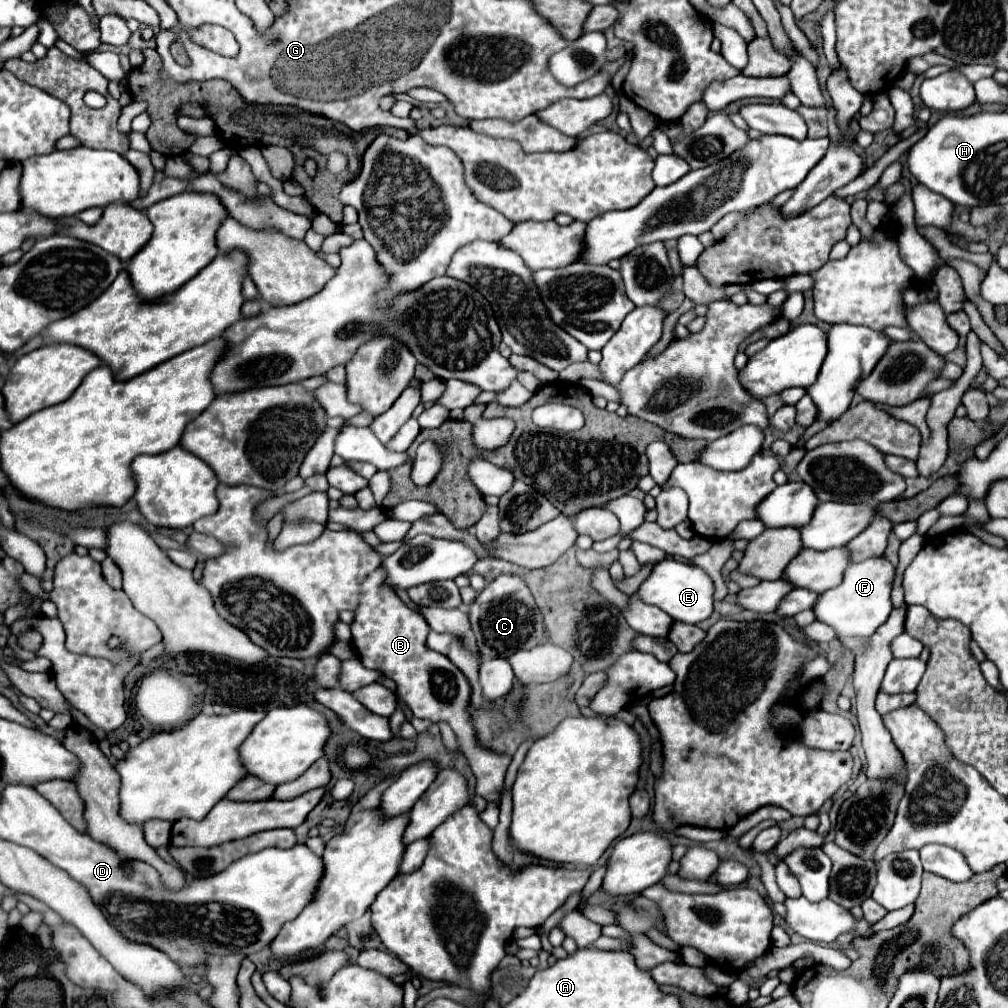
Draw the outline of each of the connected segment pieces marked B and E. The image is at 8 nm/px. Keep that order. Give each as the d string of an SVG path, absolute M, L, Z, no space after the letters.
M381 567L365 579L361 585L359 607L355 609L355 619L351 623L353 645L361 663L369 669L379 669L385 673L385 677L397 683L397 695L411 709L413 717L429 719L431 723L449 723L459 741L461 753L477 779L475 793L485 801L497 801L501 797L503 779L513 757L501 755L499 751L489 751L489 747L481 747L481 743L477 743L477 731L473 731L473 715L469 711L469 679L461 675L461 669L449 657L427 649L425 639L429 625L425 623L425 617L403 603L389 587L385 587L383 579L385 573Z
M677 559L659 561L653 567L651 575L639 585L635 595L643 603L659 607L661 611L665 611L667 615L671 615L673 619L677 619L681 623L695 625L713 613L713 581L709 579L709 575L703 569L691 567L691 565L677 561Z

